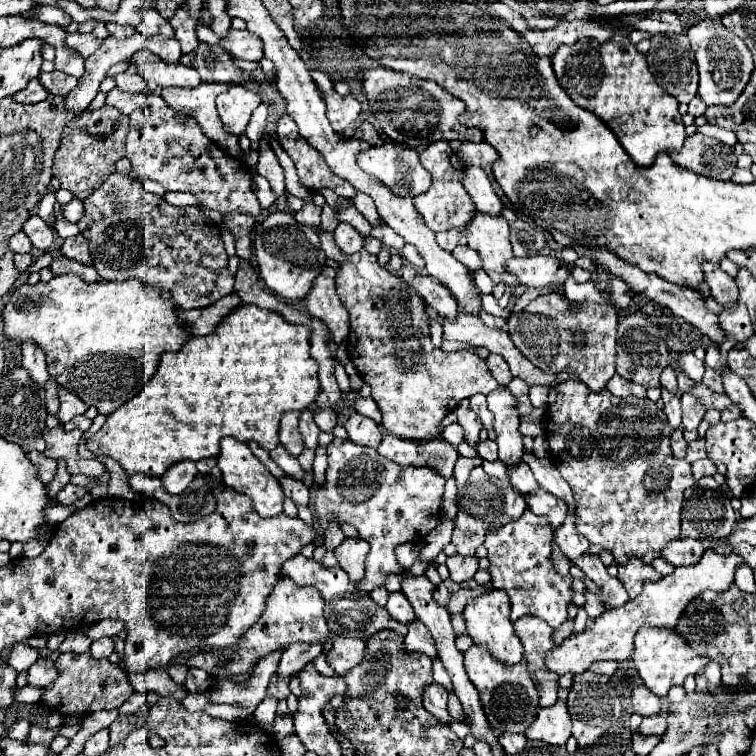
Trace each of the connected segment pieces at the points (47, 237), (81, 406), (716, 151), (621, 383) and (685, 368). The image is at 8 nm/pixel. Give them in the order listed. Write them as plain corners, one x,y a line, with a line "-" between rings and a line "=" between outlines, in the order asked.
30,216
22,230
26,232
26,236
32,240
34,248
44,252
44,250
50,250
52,244
54,244
54,230
46,226
46,222
40,218
40,216
=
60,388
60,390
58,390
58,396
60,396
60,412
58,412
58,418
60,418
62,424
70,422
74,416
84,414
86,408
88,408
78,396
74,396
74,394
68,392
66,388
=
698,132
688,136
680,152
670,152
670,156
678,166
714,180
730,180
736,170
732,148
=
614,376
614,380
610,380
608,390
618,396
618,398
626,398
626,396
636,396
636,398
646,398
646,388
642,388
640,384
628,382
626,378
=
682,354
680,370
690,376
694,382
700,382
704,376
704,362
700,362
694,354

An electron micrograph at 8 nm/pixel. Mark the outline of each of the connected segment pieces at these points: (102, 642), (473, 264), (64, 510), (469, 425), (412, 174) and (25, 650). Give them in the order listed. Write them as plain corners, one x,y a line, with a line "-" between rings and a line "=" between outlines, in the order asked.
100,638
100,640
94,640
90,652
92,652
94,658
108,658
108,656
114,652
114,638
=
466,244
456,246
456,248
452,250
452,256
454,256
456,260
460,260
468,270
480,270
480,268
482,268
482,258
478,256
476,250
472,250
472,248
466,246
=
61,504
48,506
45,510
46,520
50,524
59,524
72,515
76,510
69,506
64,507
=
464,398
464,400
460,402
460,406
454,410
454,414
458,416
458,424
464,426
470,444
476,444
478,438
480,438
478,434
480,434
480,430
482,430
482,422
480,422
480,418
470,410
468,398
=
396,142
360,152
358,166
378,178
396,196
418,196
430,188
430,174
422,168
418,152
=
16,644
16,646
10,650
8,664
10,664
16,672
26,672
38,658
40,658
40,652
38,652
36,648
32,648
30,644

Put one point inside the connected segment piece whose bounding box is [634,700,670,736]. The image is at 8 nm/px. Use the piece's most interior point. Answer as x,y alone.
653,725

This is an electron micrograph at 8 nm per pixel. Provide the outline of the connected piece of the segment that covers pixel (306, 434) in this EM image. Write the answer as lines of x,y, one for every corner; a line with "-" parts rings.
304,410
300,414
300,434
304,438
304,446
306,448
316,448
318,446
320,428
314,424
314,414
310,410

